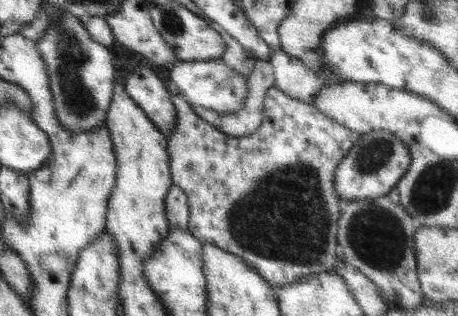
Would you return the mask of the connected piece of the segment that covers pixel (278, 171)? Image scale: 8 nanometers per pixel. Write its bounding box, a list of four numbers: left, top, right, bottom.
[165,88,360,286]

